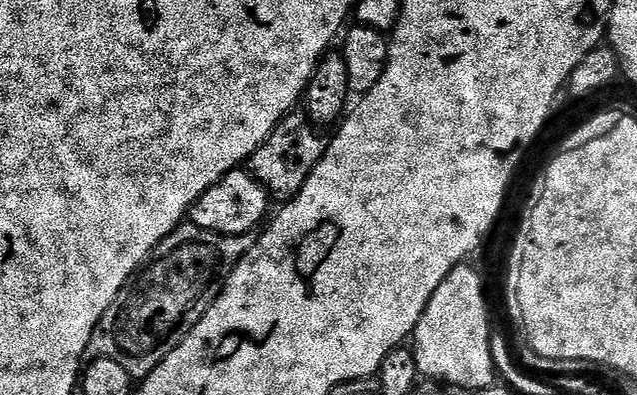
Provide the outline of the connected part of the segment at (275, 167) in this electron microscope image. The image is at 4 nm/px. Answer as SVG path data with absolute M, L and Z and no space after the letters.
M292 111L283 118L277 128L269 135L269 139L251 157L249 172L267 188L272 198L295 197L305 187L309 175L319 166L323 152L327 150L328 142L322 141L317 134L311 133L313 125L302 112Z

